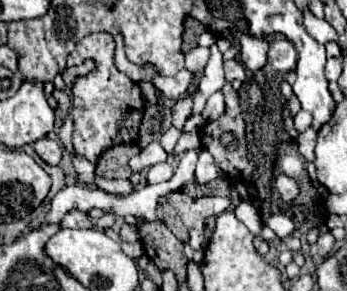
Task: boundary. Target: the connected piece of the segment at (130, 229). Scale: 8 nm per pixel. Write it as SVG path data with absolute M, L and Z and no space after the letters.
M124 223L122 229L120 229L120 239L122 239L122 241L128 241L128 243L138 243L138 241L140 241L140 235L138 235L136 225Z

